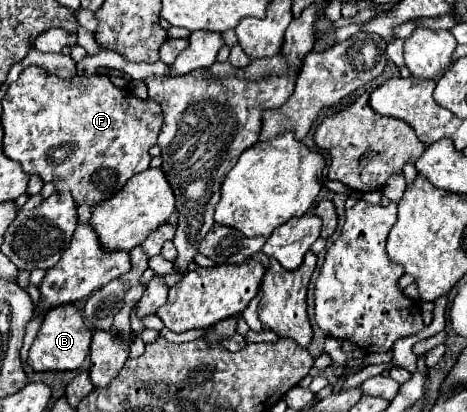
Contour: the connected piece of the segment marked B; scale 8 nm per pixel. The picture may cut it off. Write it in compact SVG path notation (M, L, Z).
M62 305L52 309L52 313L48 313L42 321L42 327L30 347L28 353L28 365L34 371L68 371L68 369L78 369L90 349L90 339L92 333L90 329L84 325L80 311L76 309L76 305Z

